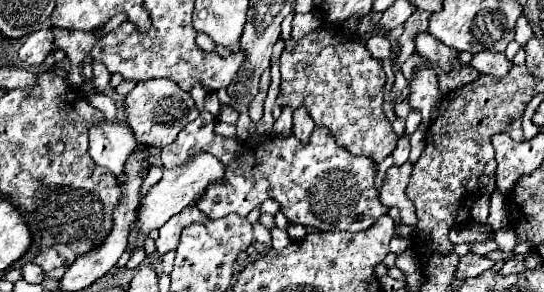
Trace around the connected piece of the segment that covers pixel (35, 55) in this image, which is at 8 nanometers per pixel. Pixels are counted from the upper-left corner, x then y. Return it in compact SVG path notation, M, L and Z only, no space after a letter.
M41 29L27 35L25 43L19 49L19 59L27 65L39 65L51 51L53 51L53 35L49 33L49 29Z

